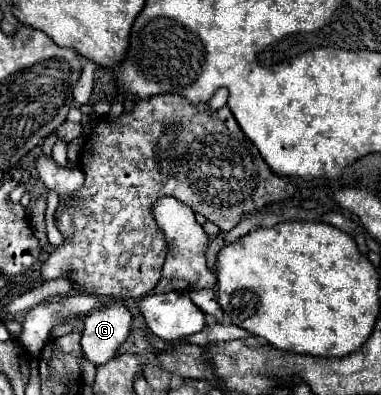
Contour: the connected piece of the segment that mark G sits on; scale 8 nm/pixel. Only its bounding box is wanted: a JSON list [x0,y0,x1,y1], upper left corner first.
[81,300,131,366]

